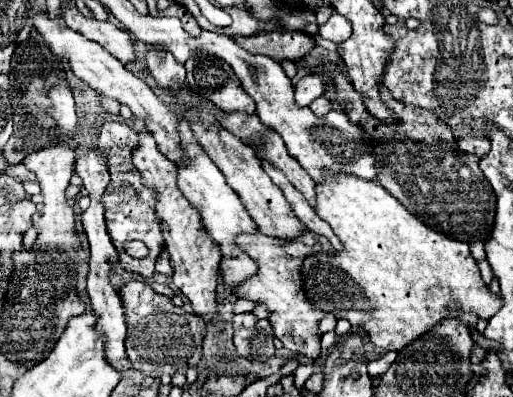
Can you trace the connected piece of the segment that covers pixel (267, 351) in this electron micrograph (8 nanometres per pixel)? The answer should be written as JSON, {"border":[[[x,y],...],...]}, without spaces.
{"border":[[[239,313],[233,317],[233,329],[233,345],[237,355],[259,363],[265,363],[275,355],[269,319],[257,319],[253,313]]]}

